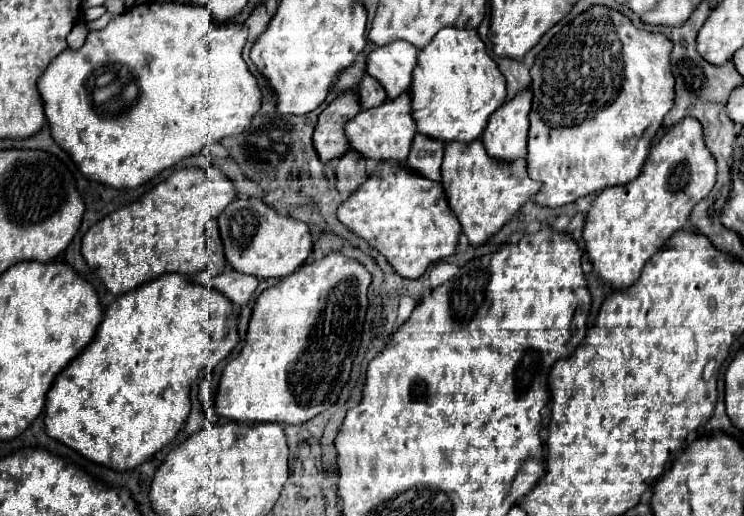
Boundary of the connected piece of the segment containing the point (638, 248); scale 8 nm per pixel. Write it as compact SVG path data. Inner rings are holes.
M685 117L651 147L637 179L627 185L601 191L585 215L583 241L593 271L613 289L627 289L641 275L643 265L663 243L683 229L689 211L715 185L717 167L703 141L703 127L697 119Z

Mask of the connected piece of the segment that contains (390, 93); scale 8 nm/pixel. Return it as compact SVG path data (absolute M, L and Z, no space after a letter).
M393 41L377 47L367 55L365 71L381 83L387 99L395 99L409 91L411 75L417 65L417 49L407 41Z

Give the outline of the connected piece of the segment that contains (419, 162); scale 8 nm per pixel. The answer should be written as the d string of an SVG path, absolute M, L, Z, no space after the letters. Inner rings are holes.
M415 135L413 145L411 145L411 153L405 161L405 167L409 171L419 173L421 177L427 177L431 181L439 181L443 149L445 149L445 143L437 143L433 139L425 139L423 135Z

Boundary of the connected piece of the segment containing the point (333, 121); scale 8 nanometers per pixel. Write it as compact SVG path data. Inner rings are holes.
M351 91L341 93L335 101L327 105L327 109L321 111L319 121L313 131L313 147L321 161L333 161L347 153L349 145L345 143L343 127L349 119L353 119L361 111L357 103L357 95Z

